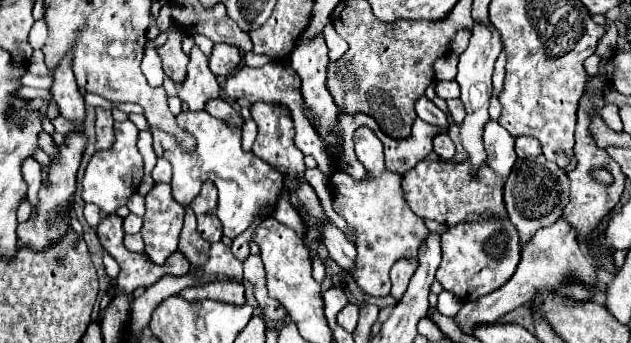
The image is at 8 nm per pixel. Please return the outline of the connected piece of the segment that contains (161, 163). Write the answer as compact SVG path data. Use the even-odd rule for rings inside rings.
M157 158L157 164L151 172L155 182L171 182L171 164L165 158Z

